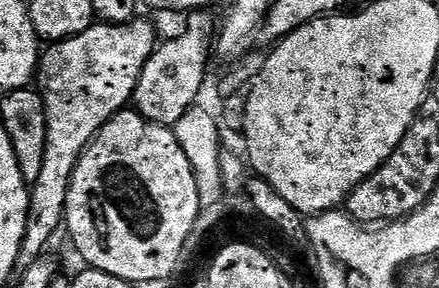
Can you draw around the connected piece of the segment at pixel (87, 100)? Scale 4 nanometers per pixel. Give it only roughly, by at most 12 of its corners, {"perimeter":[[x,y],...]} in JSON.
{"perimeter":[[147,20],[96,22],[46,57],[47,147],[20,269],[65,220],[71,177],[132,103]]}

